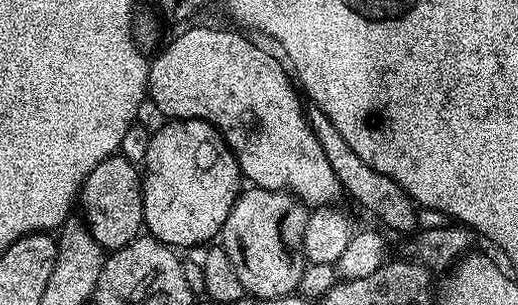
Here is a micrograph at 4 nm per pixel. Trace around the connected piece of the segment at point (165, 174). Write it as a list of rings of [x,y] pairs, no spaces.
[[[199,119],[165,123],[149,139],[143,162],[144,228],[164,245],[201,245],[218,236],[243,189],[241,168],[221,132]]]

